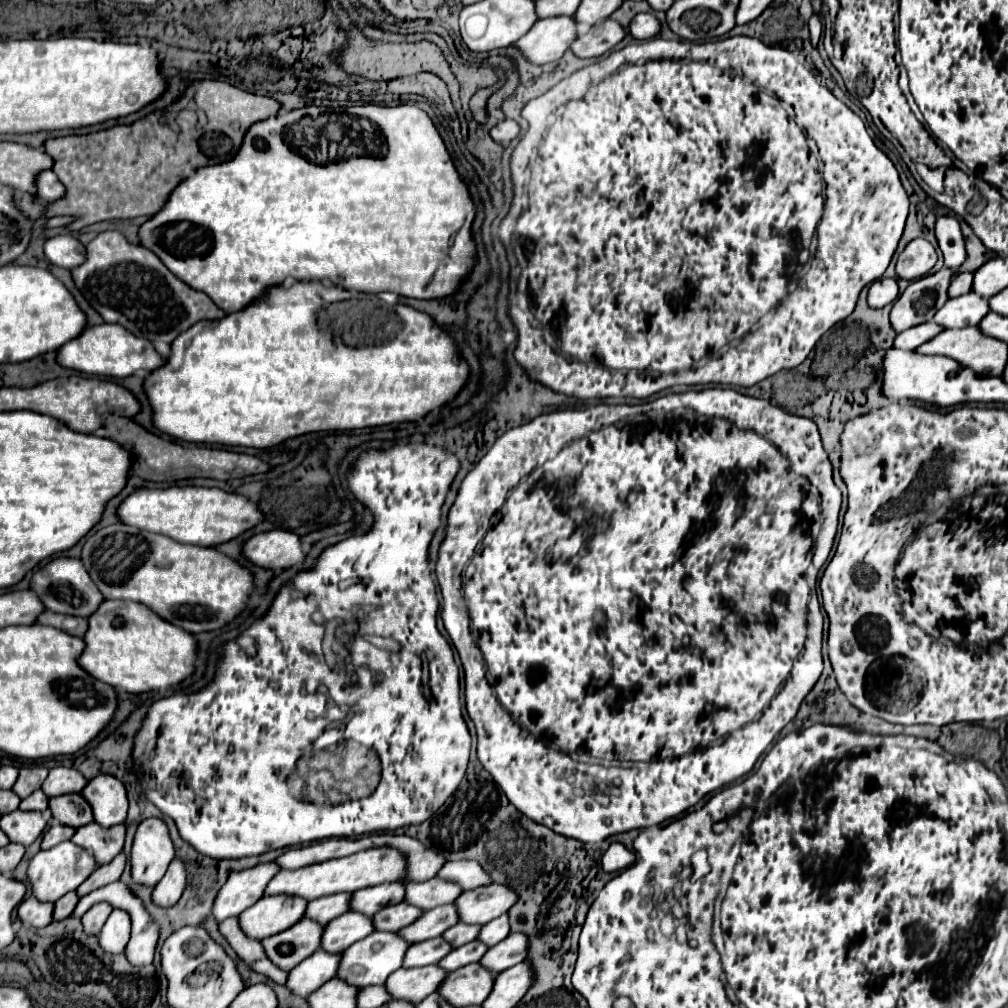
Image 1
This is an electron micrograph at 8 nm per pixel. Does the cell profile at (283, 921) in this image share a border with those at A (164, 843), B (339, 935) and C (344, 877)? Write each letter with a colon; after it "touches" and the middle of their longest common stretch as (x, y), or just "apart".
A: apart
B: apart
C: touches (287, 895)

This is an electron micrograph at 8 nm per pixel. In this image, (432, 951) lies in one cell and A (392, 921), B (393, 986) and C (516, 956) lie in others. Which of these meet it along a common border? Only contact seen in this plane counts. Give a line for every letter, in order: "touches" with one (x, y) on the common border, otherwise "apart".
A: apart
B: touches (418, 966)
C: apart

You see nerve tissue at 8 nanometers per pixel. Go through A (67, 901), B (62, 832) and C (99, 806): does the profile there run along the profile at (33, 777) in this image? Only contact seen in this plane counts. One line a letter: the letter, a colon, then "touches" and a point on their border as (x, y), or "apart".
A: apart
B: apart
C: apart

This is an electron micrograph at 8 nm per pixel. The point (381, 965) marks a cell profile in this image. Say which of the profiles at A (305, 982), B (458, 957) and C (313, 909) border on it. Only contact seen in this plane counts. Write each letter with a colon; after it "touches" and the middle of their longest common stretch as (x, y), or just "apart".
A: touches (336, 965)
B: apart
C: apart

